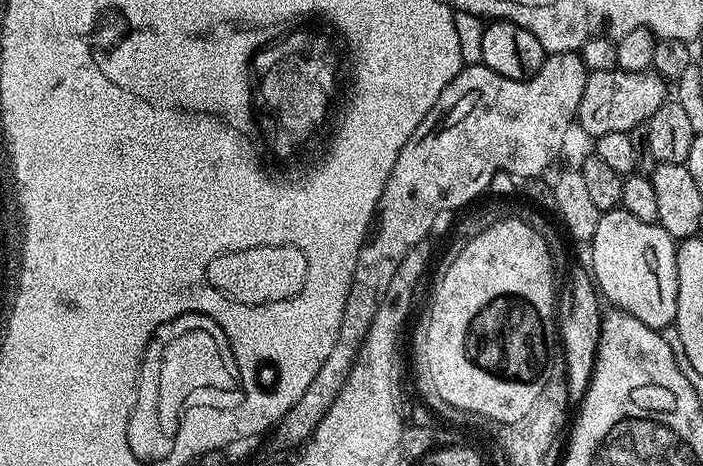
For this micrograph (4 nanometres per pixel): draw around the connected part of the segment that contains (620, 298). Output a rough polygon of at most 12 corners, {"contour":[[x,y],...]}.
{"contour":[[622,207],[590,241],[599,295],[663,330],[678,310],[676,245]]}

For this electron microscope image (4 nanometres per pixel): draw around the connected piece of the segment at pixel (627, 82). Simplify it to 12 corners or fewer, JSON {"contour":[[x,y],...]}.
{"contour":[[655,70],[593,72],[578,128],[631,133],[669,99]]}

